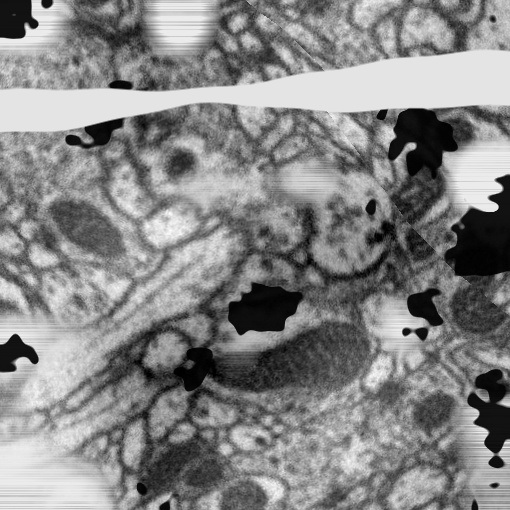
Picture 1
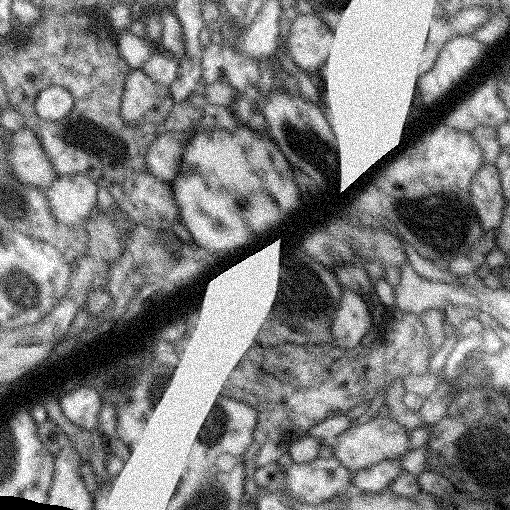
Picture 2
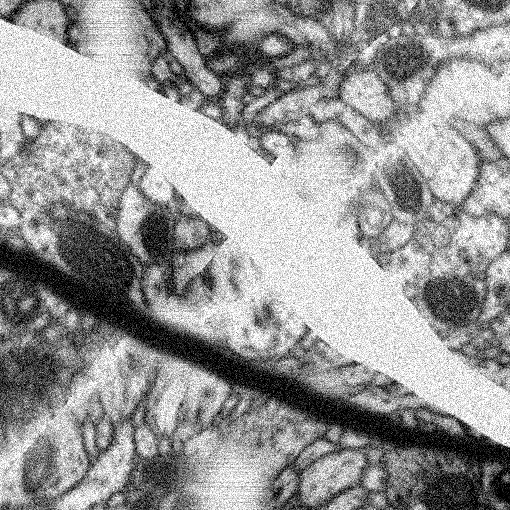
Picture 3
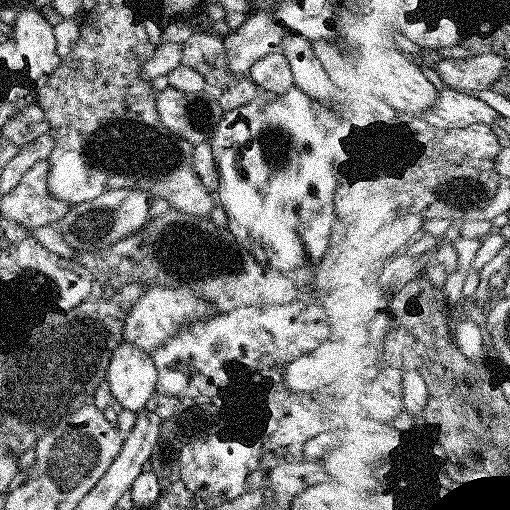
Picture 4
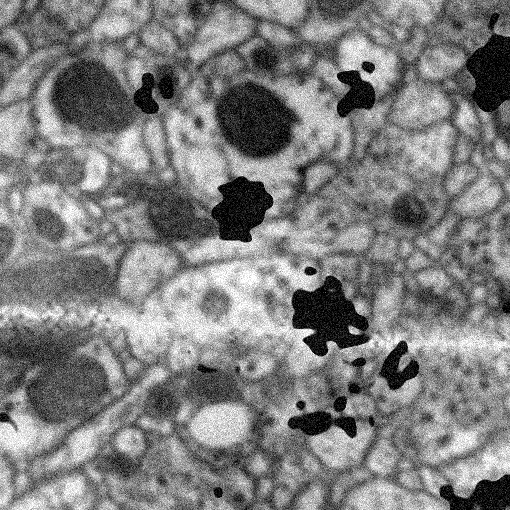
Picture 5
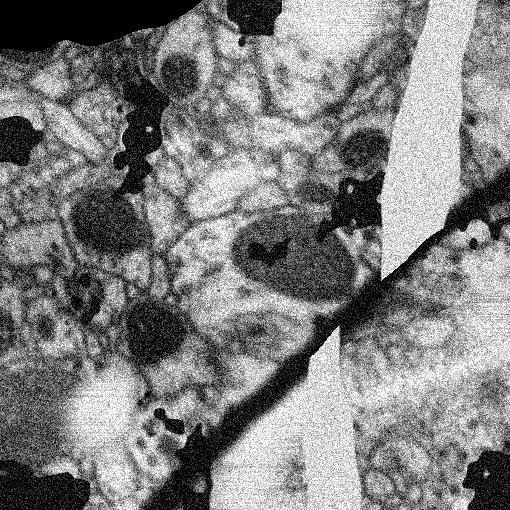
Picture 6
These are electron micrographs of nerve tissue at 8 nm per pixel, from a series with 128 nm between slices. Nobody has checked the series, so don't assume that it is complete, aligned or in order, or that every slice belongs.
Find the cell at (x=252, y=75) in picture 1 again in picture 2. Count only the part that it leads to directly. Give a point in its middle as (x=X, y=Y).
(x=145, y=102)

